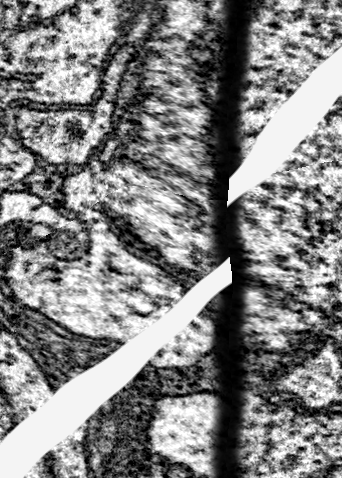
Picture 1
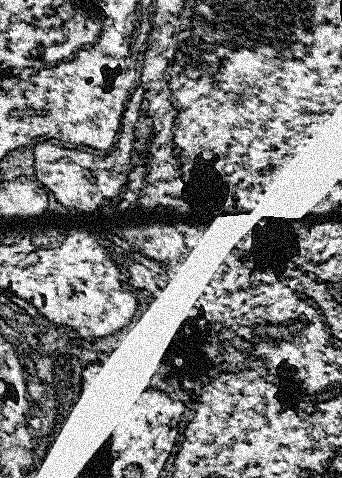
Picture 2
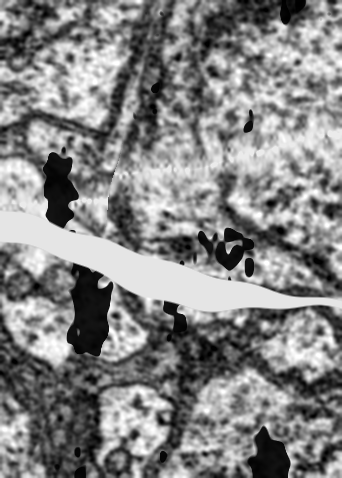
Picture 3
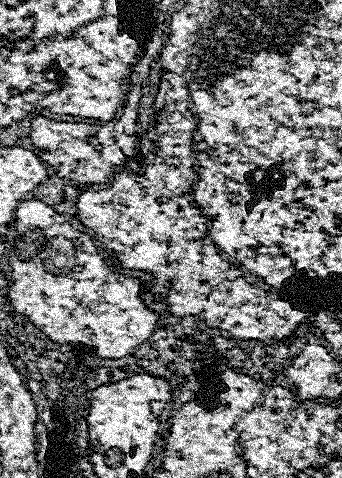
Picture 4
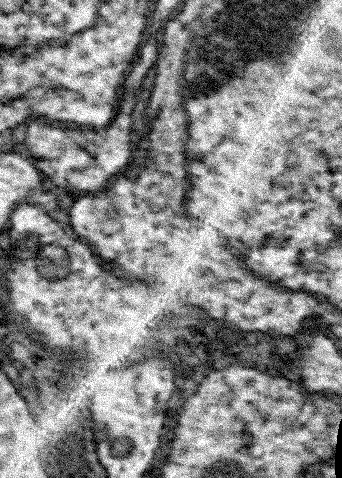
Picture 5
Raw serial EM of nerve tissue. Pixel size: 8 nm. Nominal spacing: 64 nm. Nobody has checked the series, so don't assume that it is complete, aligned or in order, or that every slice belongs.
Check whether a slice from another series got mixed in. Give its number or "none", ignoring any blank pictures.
none

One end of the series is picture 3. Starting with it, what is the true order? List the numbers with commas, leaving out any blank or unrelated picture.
3, 2, 1, 4, 5

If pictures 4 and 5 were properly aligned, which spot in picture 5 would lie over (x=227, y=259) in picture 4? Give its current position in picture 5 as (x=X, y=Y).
(x=232, y=250)

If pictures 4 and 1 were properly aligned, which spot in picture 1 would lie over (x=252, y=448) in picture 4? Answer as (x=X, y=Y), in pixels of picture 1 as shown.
(x=253, y=464)

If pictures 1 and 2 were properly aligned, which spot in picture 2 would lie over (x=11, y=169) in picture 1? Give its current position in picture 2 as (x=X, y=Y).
(x=23, y=208)

